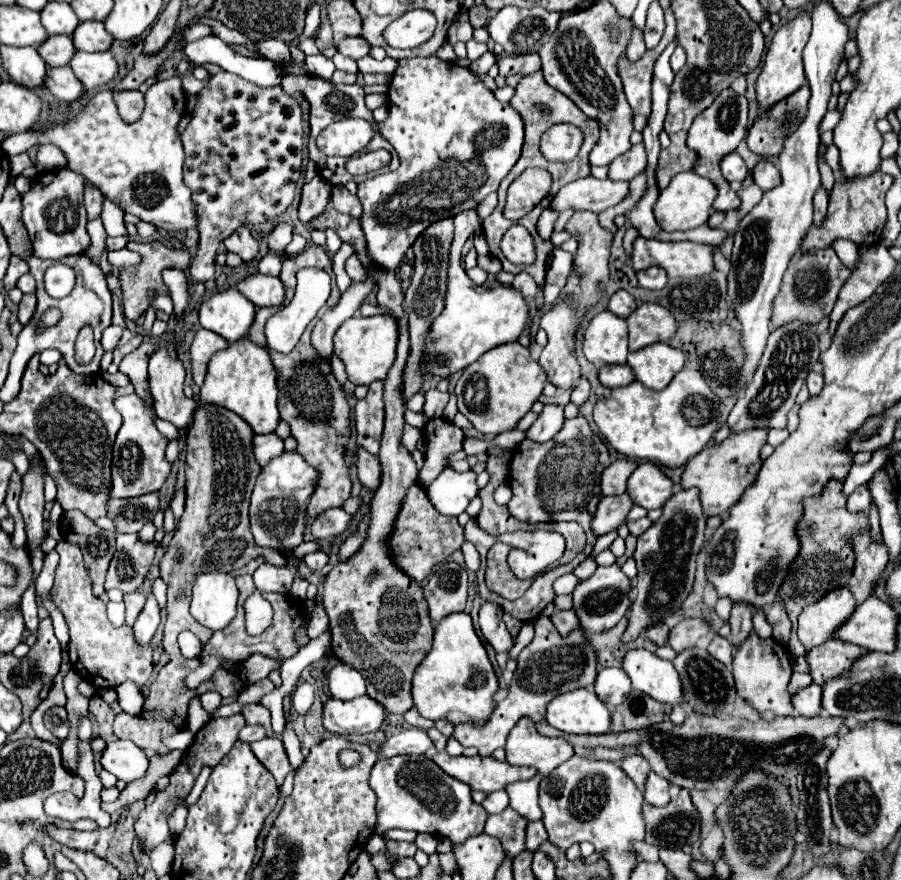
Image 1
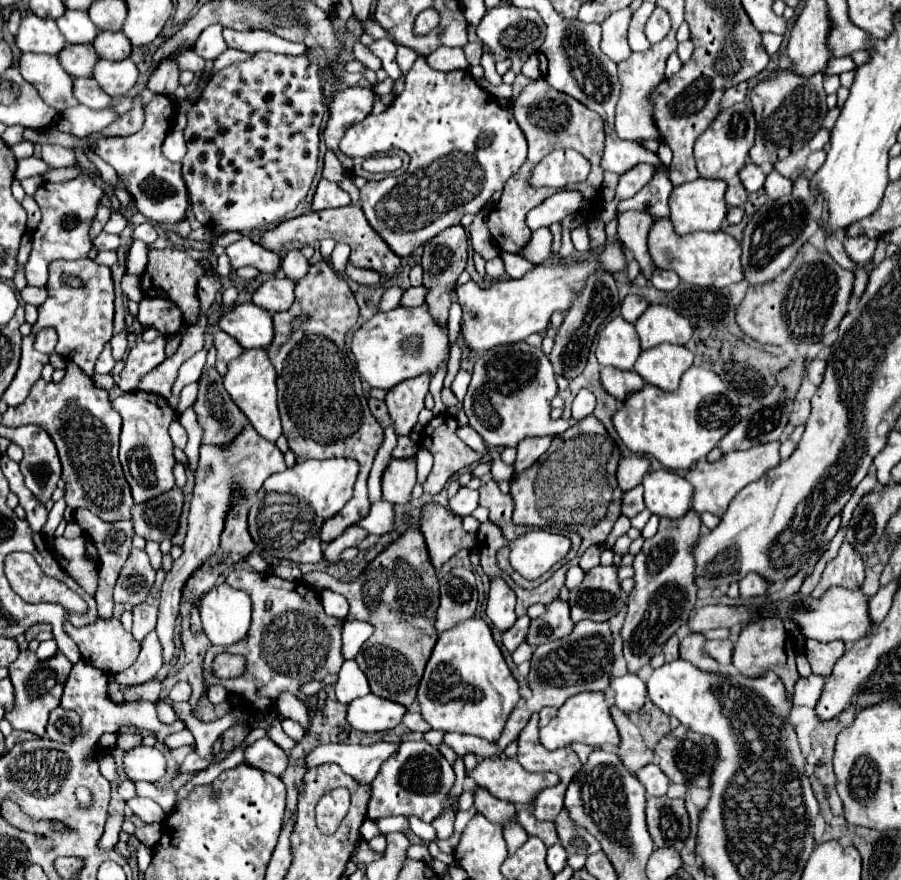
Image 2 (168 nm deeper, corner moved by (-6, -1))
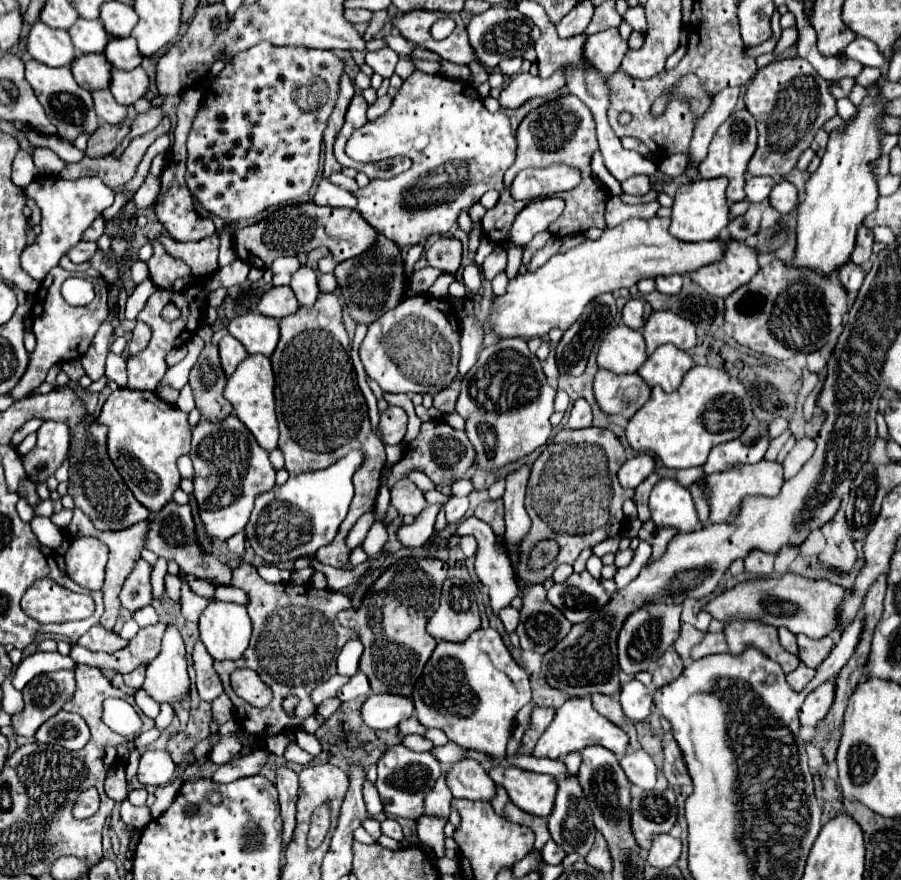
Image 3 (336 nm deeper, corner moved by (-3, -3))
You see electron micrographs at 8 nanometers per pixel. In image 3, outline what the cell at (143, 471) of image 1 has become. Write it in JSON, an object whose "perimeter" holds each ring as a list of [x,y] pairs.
{"perimeter":[[[117,389],[105,401],[97,421],[109,427],[109,457],[135,499],[149,511],[159,511],[163,503],[171,501],[173,491],[179,487],[181,475],[177,469],[177,457],[189,453],[191,447],[187,413],[171,403],[165,403],[153,391]]]}

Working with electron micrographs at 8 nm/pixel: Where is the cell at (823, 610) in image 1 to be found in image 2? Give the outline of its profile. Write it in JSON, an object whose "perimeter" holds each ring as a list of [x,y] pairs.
{"perimeter":[[[842,543],[838,555],[826,563],[826,569],[820,577],[820,583],[814,587],[812,597],[824,595],[832,585],[840,585],[846,589],[860,589],[864,581],[864,561],[862,555],[850,545]]]}

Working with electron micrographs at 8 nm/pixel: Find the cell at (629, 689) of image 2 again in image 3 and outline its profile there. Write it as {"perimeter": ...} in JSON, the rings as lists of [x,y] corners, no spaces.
{"perimeter":[[[629,679],[621,685],[621,707],[631,721],[645,719],[653,709],[651,691],[637,679]]]}

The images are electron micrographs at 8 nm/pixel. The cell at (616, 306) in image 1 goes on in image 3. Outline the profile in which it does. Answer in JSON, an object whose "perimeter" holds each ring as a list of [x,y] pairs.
{"perimeter":[[[629,299],[623,307],[623,323],[631,329],[641,329],[643,323],[647,321],[647,317],[651,315],[651,305],[643,299]]]}

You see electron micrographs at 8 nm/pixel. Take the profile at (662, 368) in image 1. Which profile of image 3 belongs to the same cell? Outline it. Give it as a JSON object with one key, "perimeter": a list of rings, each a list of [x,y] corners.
{"perimeter":[[[661,345],[647,357],[647,361],[639,367],[637,375],[643,377],[651,387],[659,385],[663,391],[671,393],[679,387],[681,377],[693,367],[693,359],[677,349],[675,345]]]}

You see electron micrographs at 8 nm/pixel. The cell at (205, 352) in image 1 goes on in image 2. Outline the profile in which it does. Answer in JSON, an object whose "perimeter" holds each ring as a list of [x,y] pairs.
{"perimeter":[[[218,331],[218,333],[214,335],[214,345],[216,345],[216,349],[218,349],[216,369],[218,369],[220,375],[224,375],[224,373],[228,371],[228,369],[226,369],[228,363],[230,363],[232,359],[240,357],[244,349],[238,345],[238,341],[234,341],[234,337],[230,337],[228,333],[222,333],[222,331]]]}

